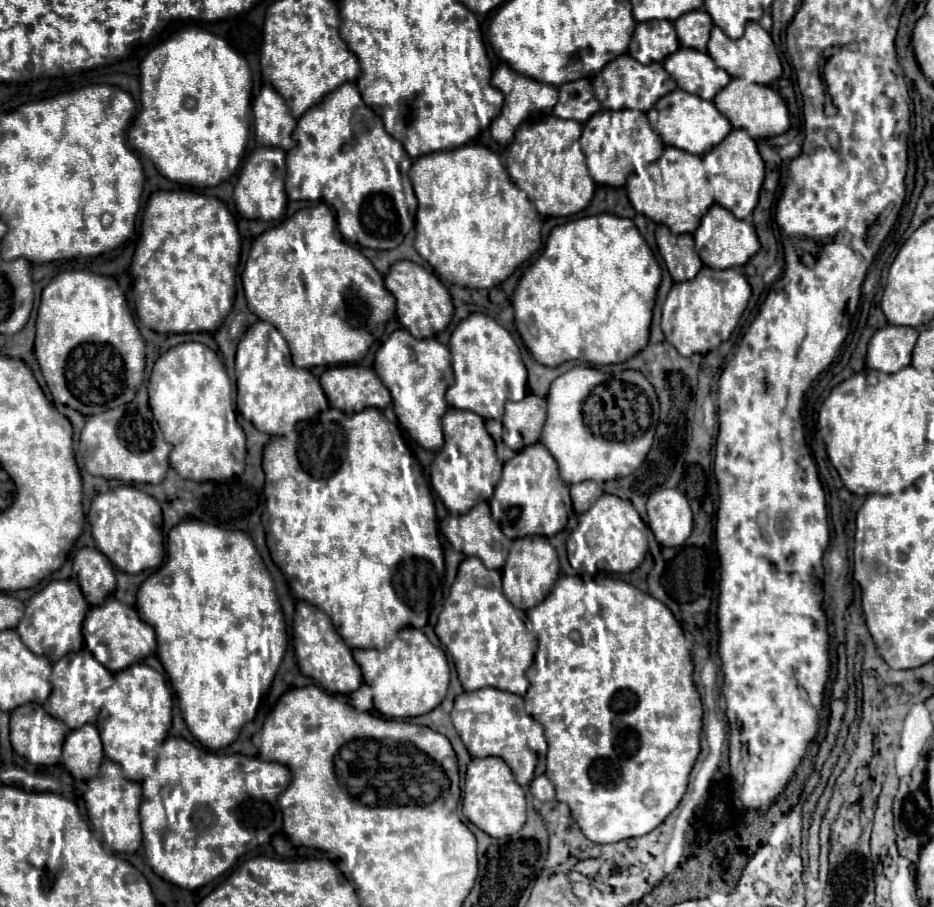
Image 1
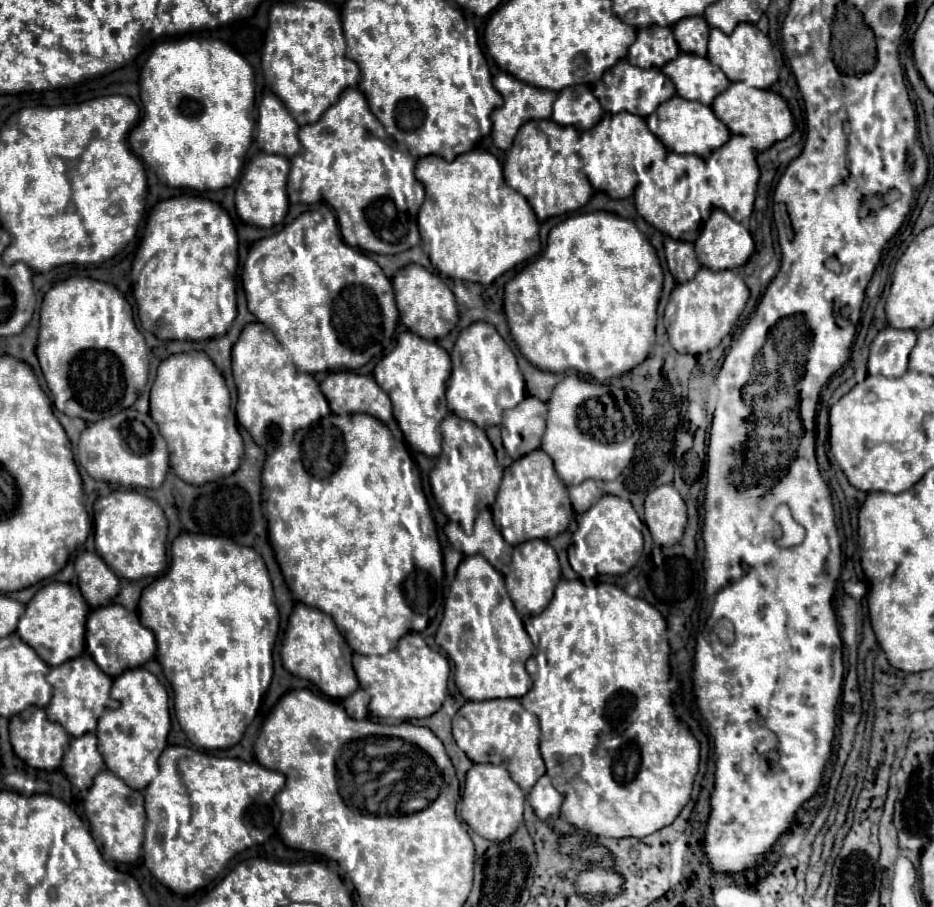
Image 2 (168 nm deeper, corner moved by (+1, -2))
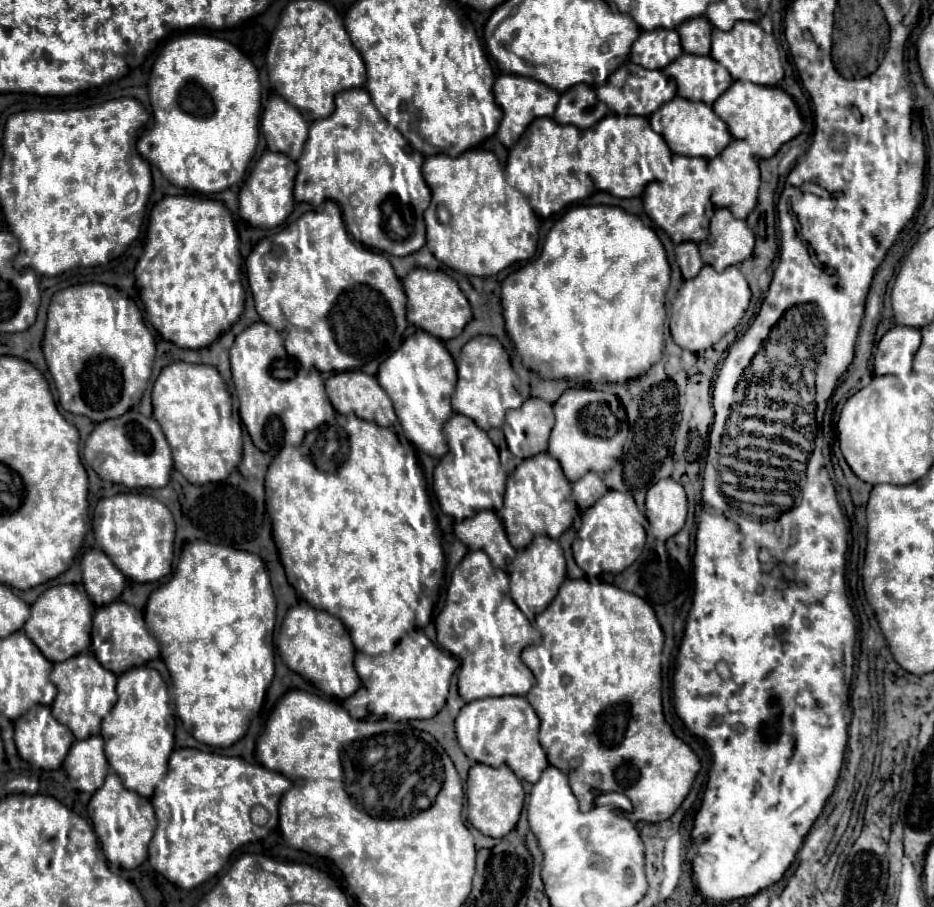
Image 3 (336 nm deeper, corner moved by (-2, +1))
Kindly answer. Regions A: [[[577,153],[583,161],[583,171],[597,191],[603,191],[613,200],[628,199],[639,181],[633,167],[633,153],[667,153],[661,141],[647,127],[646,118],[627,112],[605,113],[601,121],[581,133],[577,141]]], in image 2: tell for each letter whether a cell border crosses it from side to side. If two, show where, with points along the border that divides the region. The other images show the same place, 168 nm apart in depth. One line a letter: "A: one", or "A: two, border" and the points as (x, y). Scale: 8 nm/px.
A: one

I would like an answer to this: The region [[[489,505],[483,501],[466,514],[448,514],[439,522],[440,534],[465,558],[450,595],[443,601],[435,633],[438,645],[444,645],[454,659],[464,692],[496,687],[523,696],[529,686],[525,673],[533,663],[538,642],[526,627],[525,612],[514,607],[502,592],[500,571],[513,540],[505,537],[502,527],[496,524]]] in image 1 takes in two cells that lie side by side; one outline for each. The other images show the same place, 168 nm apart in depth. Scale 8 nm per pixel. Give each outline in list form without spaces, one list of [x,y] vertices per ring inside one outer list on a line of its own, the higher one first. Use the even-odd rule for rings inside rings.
[[[483,501],[462,515],[448,514],[439,522],[440,534],[444,535],[456,552],[464,556],[479,557],[487,569],[502,570],[513,540],[505,537],[502,527],[494,521],[489,502]]]
[[[465,556],[450,595],[443,601],[435,633],[454,659],[464,692],[484,687],[523,696],[529,686],[526,670],[533,663],[537,638],[525,624],[525,612],[514,607],[502,592],[501,572],[487,569],[479,557]]]

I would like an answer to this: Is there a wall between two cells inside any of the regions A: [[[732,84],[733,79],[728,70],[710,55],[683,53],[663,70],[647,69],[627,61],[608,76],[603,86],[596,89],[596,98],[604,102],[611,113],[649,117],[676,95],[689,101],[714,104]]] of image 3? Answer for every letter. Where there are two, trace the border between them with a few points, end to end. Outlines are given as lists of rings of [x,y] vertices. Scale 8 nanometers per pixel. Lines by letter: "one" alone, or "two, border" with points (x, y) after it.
A: two, border (663, 70), (676, 83), (677, 94)

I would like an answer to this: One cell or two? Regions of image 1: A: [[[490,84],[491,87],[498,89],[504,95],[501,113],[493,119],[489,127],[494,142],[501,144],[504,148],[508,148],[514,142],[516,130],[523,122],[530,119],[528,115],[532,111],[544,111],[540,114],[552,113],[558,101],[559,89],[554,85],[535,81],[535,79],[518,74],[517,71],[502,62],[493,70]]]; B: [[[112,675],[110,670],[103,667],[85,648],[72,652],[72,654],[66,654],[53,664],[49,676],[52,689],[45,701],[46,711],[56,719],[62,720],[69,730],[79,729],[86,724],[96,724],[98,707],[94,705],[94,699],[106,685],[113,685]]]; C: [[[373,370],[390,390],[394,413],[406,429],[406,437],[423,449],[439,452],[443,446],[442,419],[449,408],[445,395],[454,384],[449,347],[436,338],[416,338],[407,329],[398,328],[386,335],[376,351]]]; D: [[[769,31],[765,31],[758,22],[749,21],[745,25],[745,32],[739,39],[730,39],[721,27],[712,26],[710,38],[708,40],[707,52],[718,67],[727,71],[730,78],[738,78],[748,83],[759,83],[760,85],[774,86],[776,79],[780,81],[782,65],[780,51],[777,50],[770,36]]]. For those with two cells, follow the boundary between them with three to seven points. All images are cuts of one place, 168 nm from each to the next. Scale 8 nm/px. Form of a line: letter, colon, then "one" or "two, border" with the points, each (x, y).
A: one
B: one
C: one
D: one

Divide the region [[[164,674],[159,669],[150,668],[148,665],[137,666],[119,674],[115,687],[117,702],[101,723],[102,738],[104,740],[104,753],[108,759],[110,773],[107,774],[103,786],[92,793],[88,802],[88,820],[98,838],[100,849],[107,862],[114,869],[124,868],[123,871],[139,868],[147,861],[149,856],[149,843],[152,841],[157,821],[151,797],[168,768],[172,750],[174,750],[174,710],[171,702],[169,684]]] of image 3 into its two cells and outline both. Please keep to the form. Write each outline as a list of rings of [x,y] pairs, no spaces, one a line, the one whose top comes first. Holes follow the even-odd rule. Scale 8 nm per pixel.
[[[137,666],[119,674],[115,687],[117,702],[101,723],[104,753],[110,770],[118,774],[128,790],[151,799],[168,768],[174,750],[174,710],[169,684],[159,669]]]
[[[112,770],[107,774],[103,786],[91,795],[87,805],[87,819],[93,826],[107,862],[114,869],[118,869],[116,866],[124,868],[124,872],[139,868],[147,861],[149,843],[152,841],[157,825],[151,799],[128,790],[118,774]]]

